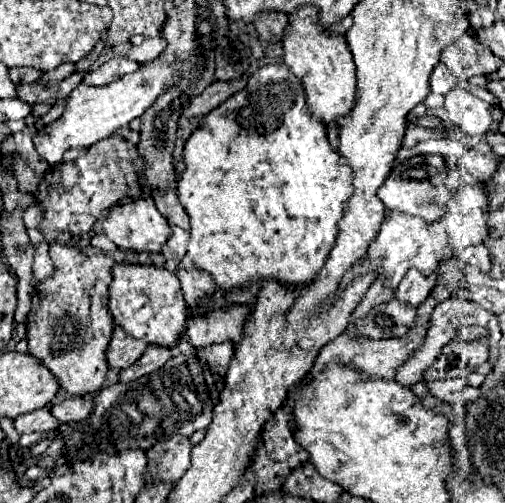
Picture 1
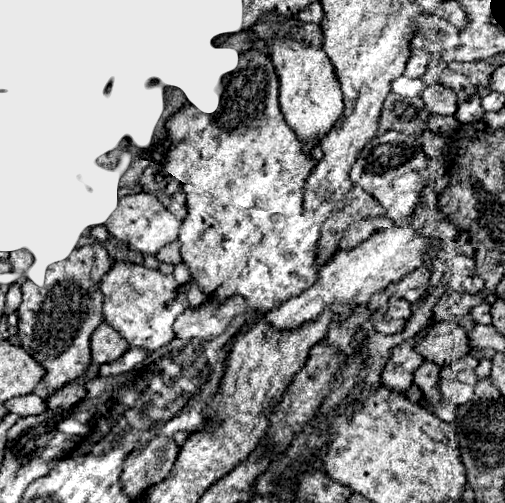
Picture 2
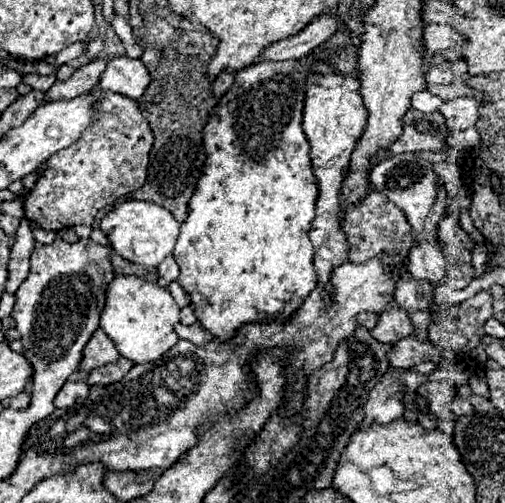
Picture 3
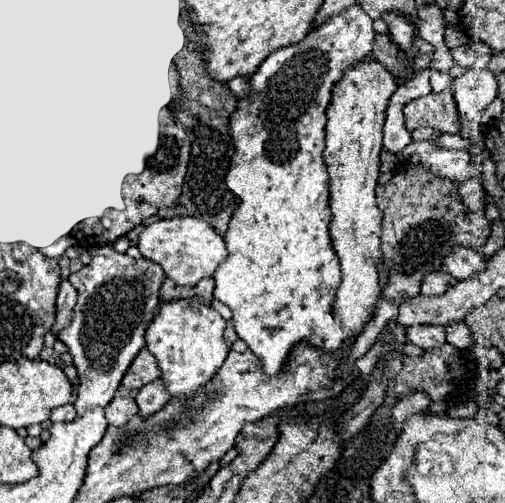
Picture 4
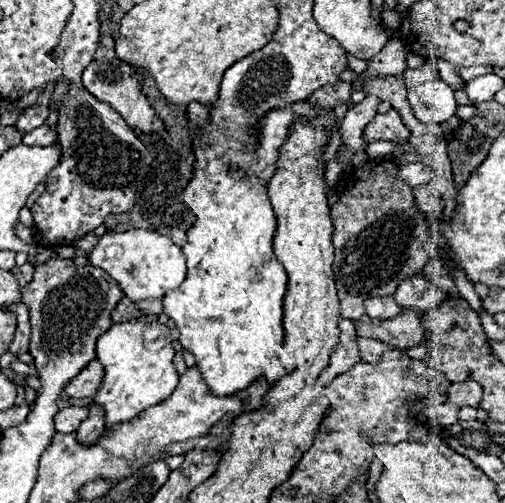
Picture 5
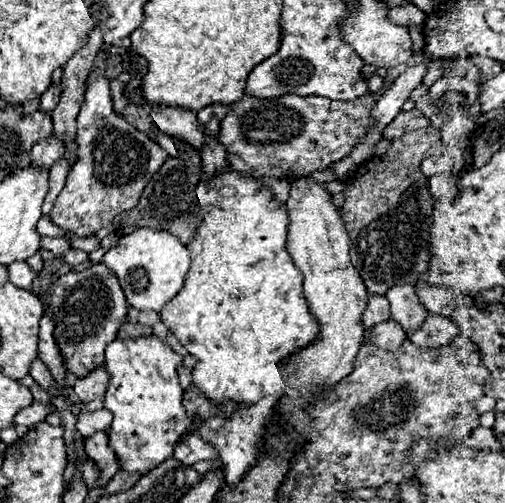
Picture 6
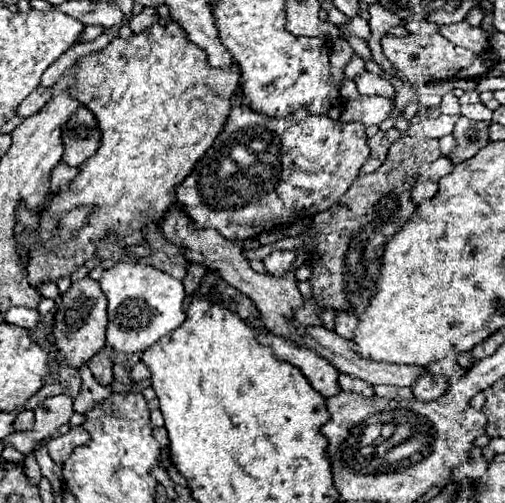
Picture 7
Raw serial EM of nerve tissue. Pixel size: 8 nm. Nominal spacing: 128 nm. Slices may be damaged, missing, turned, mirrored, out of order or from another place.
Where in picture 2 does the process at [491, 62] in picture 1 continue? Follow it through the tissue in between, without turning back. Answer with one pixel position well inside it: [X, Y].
[437, 36]

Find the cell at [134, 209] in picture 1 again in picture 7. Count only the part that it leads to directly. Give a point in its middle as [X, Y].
[143, 302]

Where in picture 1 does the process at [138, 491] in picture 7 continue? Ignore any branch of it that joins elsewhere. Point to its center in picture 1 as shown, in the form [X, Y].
[148, 302]

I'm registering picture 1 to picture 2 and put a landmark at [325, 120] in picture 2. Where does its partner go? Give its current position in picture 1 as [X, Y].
[353, 135]

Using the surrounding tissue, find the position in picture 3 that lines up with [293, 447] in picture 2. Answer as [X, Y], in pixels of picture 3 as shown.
[289, 453]

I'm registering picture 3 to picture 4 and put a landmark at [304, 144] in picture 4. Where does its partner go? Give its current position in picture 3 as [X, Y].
[281, 159]

